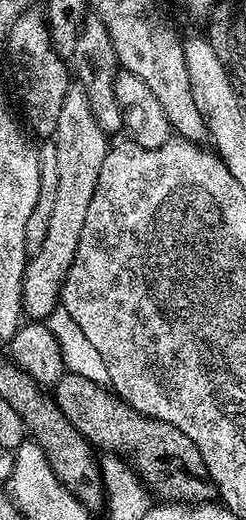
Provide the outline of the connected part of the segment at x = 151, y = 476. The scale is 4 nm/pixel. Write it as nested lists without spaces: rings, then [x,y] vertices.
[[[65,371],[63,376],[57,378],[54,399],[58,410],[62,410],[65,418],[84,435],[89,444],[106,448],[104,450],[107,453],[127,460],[153,497],[160,496],[156,498],[174,504],[207,504],[217,495],[216,486],[208,477],[208,471],[202,462],[202,454],[198,454],[198,448],[194,446],[194,442],[190,442],[190,438],[186,438],[186,434],[182,434],[182,430],[155,420],[152,416],[143,416],[105,385],[96,384],[90,378],[82,378],[82,374]]]

